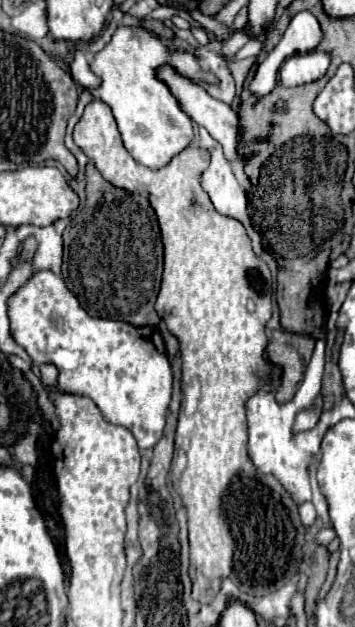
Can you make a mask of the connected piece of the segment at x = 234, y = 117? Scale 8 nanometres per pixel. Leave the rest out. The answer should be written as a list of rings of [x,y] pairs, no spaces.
[[[162,65],[156,71],[156,77],[160,77],[160,81],[164,81],[164,85],[168,85],[170,93],[176,97],[176,101],[180,101],[180,107],[188,113],[188,117],[194,119],[196,123],[204,125],[206,131],[224,147],[226,159],[230,159],[230,161],[240,159],[240,155],[236,151],[236,145],[238,145],[238,139],[240,139],[240,135],[238,135],[238,113],[232,111],[232,107],[228,103],[210,97],[210,93],[202,85],[194,83],[192,79],[180,77],[180,73],[176,73],[176,69],[172,69],[172,65]]]

